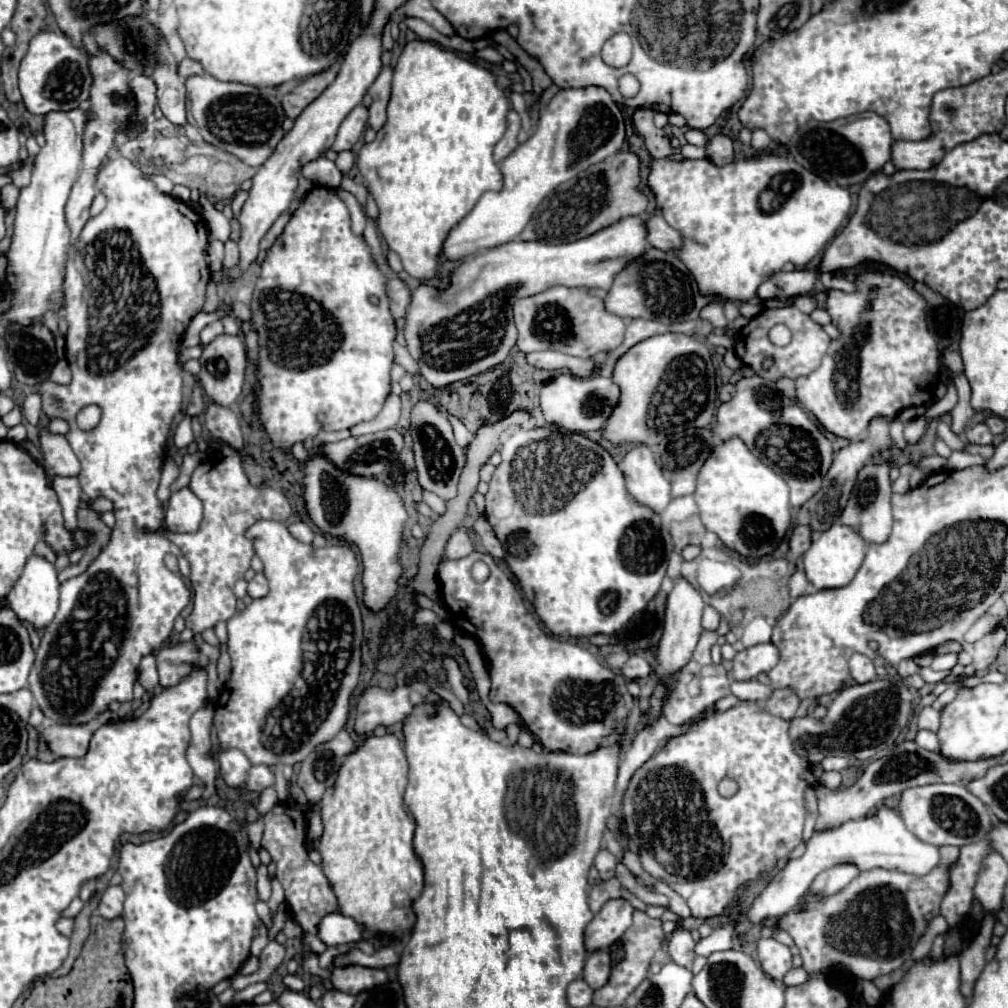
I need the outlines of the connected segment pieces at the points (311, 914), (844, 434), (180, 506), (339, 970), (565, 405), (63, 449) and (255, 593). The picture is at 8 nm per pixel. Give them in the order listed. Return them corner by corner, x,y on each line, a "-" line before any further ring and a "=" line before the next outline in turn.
274,807
270,813
264,815
264,837
262,837
262,847
272,855
272,861
276,863
276,877
280,879
286,895
286,905
292,909
292,917
300,923
304,931
304,941
314,953
324,953
326,945
318,939
316,935
316,925
318,921
336,911
336,897
332,893
332,887
328,879
324,877
322,869
314,865
308,857
306,851
306,821
304,815
294,809
294,807
=
882,267
864,269
856,277
856,293
844,291
828,291
826,309
832,317
832,323
840,329
840,339
834,339
828,347
822,365
806,377
796,379
796,391
800,389
800,405
808,409
820,425
842,439
858,439
868,427
872,417
896,417
906,407
922,405
932,399
932,389
936,385
936,373
940,365
940,351
928,329
926,313
924,313
924,299
908,287
902,277
882,273
=
180,489
170,495
164,527
172,533
194,533
202,521
200,499
188,489
=
334,967
332,969
332,985
338,991
358,995
366,989
388,983
388,975
384,969
366,969
366,967
=
558,375
550,383
546,383
540,391
540,409
548,423
558,425
570,433
588,433
604,427
608,413
612,413
616,401
620,397
620,389
614,385
610,377
592,375
588,379
578,379
574,375
=
40,431
40,445
44,453
44,469
52,477
76,477
80,473
80,461
74,455
64,435
52,435
=
256,573
256,577
248,583
248,595
252,599
258,599
258,597
264,597
268,593
268,581
264,577
264,573

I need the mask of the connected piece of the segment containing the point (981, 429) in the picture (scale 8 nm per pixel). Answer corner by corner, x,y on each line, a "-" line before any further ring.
978,423
966,431
966,439
968,439
968,443
976,443
976,445
992,445
994,435
990,433
990,429
984,423

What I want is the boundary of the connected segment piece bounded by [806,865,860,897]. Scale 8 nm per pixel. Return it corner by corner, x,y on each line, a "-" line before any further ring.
836,865
830,867
826,871
822,871
820,875
816,875
816,879
810,883
806,895
822,895
822,897
830,897
838,891
842,891
860,871
854,865

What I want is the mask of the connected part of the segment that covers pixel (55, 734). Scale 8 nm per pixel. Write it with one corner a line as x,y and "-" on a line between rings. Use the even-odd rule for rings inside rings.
46,725
40,729
40,741
58,757
82,757
92,737
88,725

